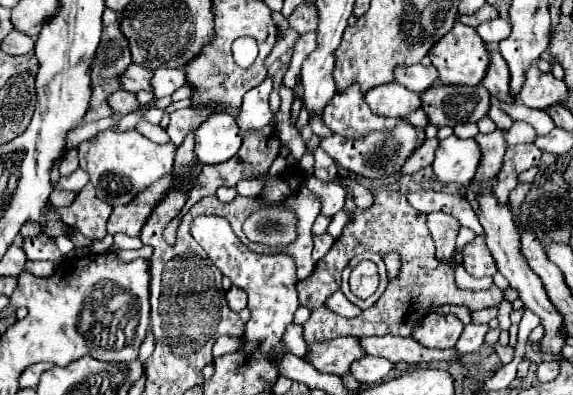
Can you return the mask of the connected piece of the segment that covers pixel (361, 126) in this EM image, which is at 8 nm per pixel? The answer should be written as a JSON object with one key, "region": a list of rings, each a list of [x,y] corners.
{"region":[[[354,84],[344,92],[338,92],[324,110],[324,124],[332,128],[334,134],[344,138],[360,138],[374,130],[388,132],[394,130],[398,118],[380,118],[364,104],[360,86]]]}

